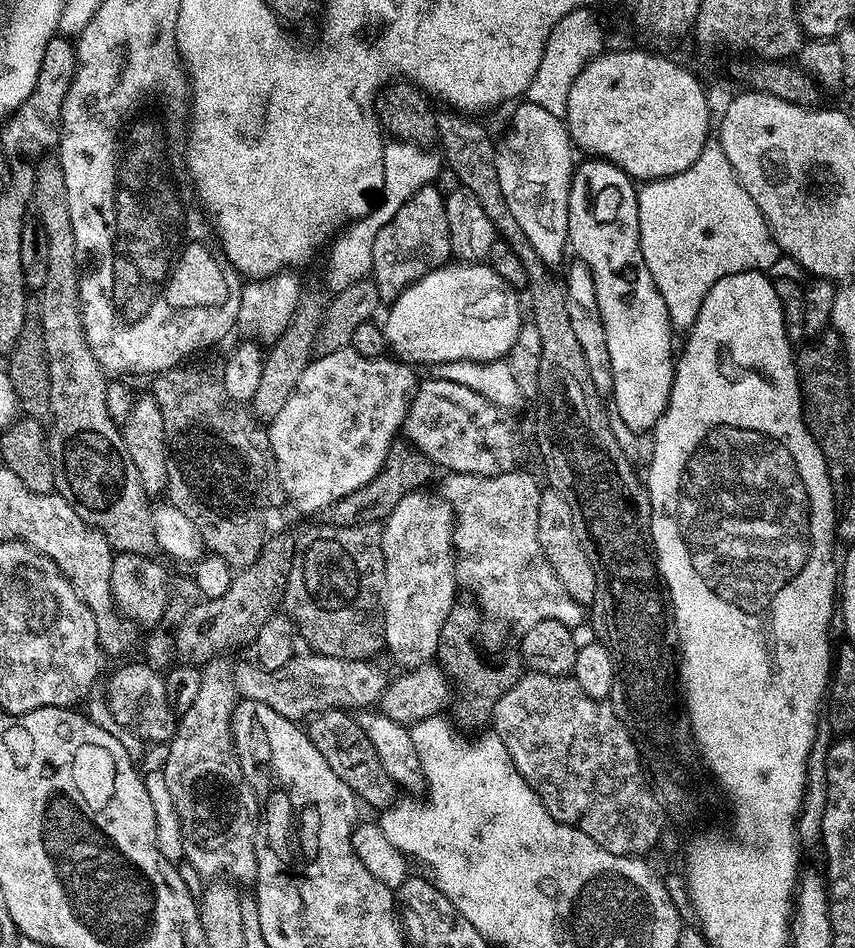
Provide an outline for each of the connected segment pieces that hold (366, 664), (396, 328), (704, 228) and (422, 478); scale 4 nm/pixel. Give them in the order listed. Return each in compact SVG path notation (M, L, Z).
M309 651L308 656L293 655L286 666L282 666L277 672L265 673L259 667L251 666L238 674L238 688L241 693L249 700L257 700L270 710L278 710L288 720L297 722L305 718L311 718L317 712L326 712L329 708L341 710L368 710L373 706L379 705L380 699L384 696L384 691L388 688L390 679L389 673L386 674L372 660L342 660L340 658L330 658L322 656L318 652Z
M449 262L442 268L435 268L405 292L391 301L388 317L382 320L384 337L391 355L413 366L431 366L452 362L476 362L486 364L490 360L504 360L518 338L522 323L520 300L517 289L498 278L494 270L484 262Z
M716 142L705 144L702 154L698 154L696 161L682 170L682 174L647 181L637 191L636 197L642 258L646 258L650 278L654 278L658 294L662 294L662 302L666 302L666 314L673 329L687 330L698 318L698 310L710 286L730 274L740 272L740 236L764 236L764 228L768 223L760 224L764 216L762 213L756 216L758 206L752 208L754 198L746 194L730 166L730 158L726 158Z
M407 439L393 440L392 449L388 451L386 462L378 475L366 486L356 490L354 494L350 494L338 501L337 504L332 505L330 509L331 523L340 528L348 528L359 520L364 522L387 520L394 510L394 506L398 506L398 502L402 502L402 498L406 498L406 494L427 489L431 485L428 483L432 480L432 471L434 471L432 459L425 452L418 451L414 445L408 443Z

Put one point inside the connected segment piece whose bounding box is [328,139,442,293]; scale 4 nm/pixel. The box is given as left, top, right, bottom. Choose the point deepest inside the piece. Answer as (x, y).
(407, 167)

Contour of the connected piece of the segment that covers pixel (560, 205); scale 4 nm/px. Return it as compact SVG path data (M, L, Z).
M521 101L514 112L508 132L497 143L495 170L498 171L499 186L503 197L510 207L510 214L518 222L519 229L526 234L539 260L550 270L560 265L564 252L568 250L569 232L569 187L572 185L572 173L575 171L576 158L573 158L574 146L568 134L567 125L557 116L547 112L541 106Z

